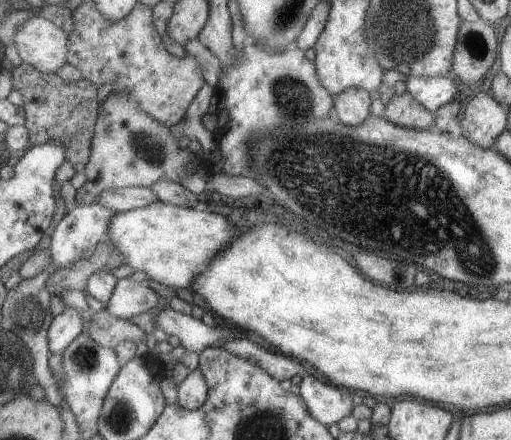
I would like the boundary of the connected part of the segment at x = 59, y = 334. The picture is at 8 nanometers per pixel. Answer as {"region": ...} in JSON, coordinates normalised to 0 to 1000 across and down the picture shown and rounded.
{"region":[[[129,698],[104,730],[98,755],[100,795],[106,805],[121,805],[164,752],[159,702]]]}

